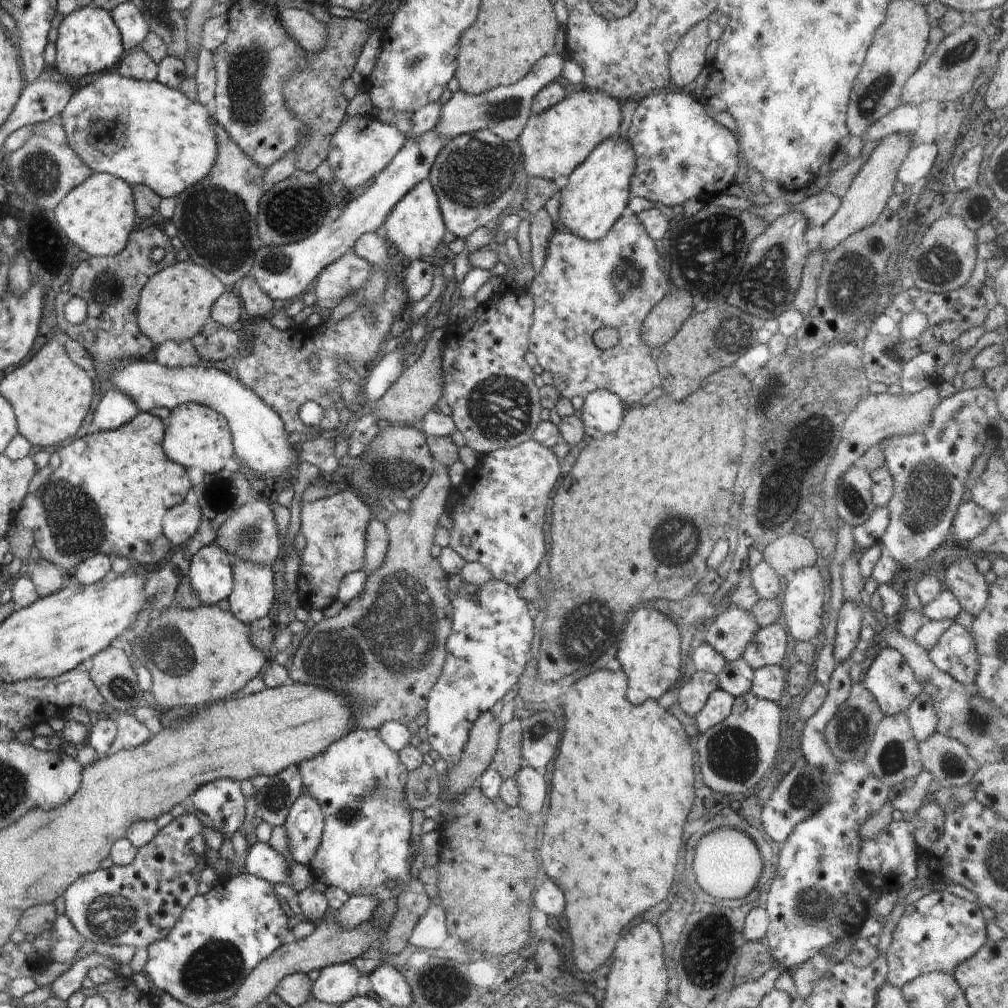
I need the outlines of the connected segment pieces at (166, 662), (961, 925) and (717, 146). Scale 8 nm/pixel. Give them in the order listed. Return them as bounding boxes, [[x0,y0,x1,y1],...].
[[141,605,267,711],[884,891,988,989],[625,91,741,208]]

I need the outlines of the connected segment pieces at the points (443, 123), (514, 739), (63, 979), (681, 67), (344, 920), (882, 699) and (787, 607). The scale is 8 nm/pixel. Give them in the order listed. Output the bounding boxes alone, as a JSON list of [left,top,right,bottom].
[[434,54,565,142],[490,718,523,779],[49,952,118,1001],[669,19,711,88],[333,895,380,928],[863,648,923,717],[782,566,824,642]]

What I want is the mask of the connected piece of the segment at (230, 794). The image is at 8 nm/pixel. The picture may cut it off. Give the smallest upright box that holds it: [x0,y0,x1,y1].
[193,779,248,853]

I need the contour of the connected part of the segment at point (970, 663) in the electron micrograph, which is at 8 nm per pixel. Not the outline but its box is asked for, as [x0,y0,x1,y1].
[927,622,979,687]

